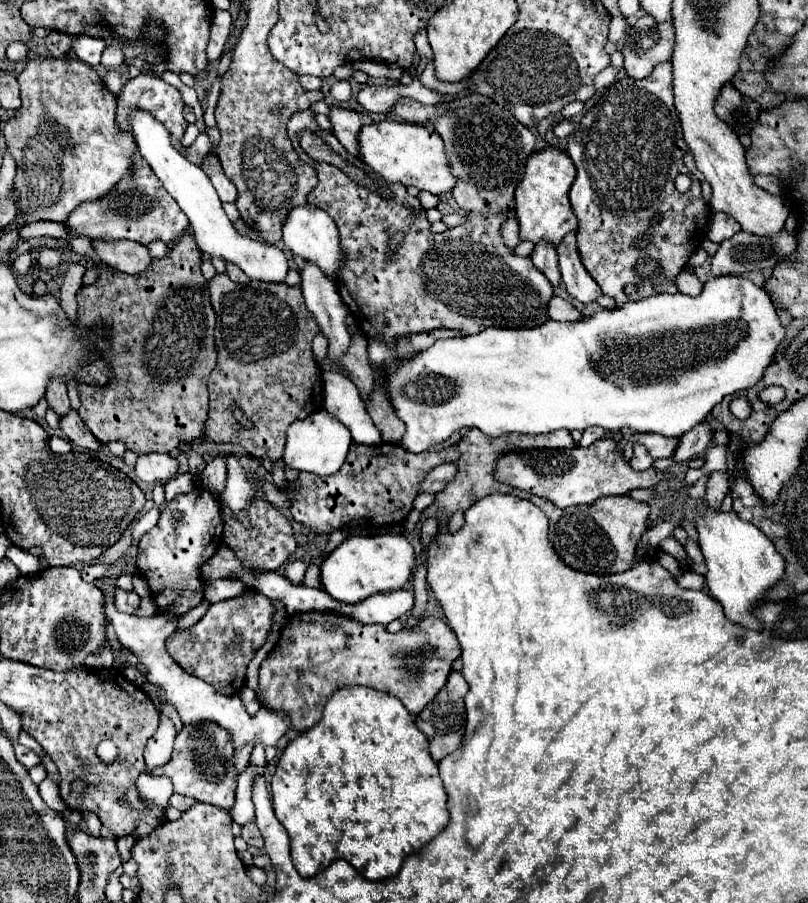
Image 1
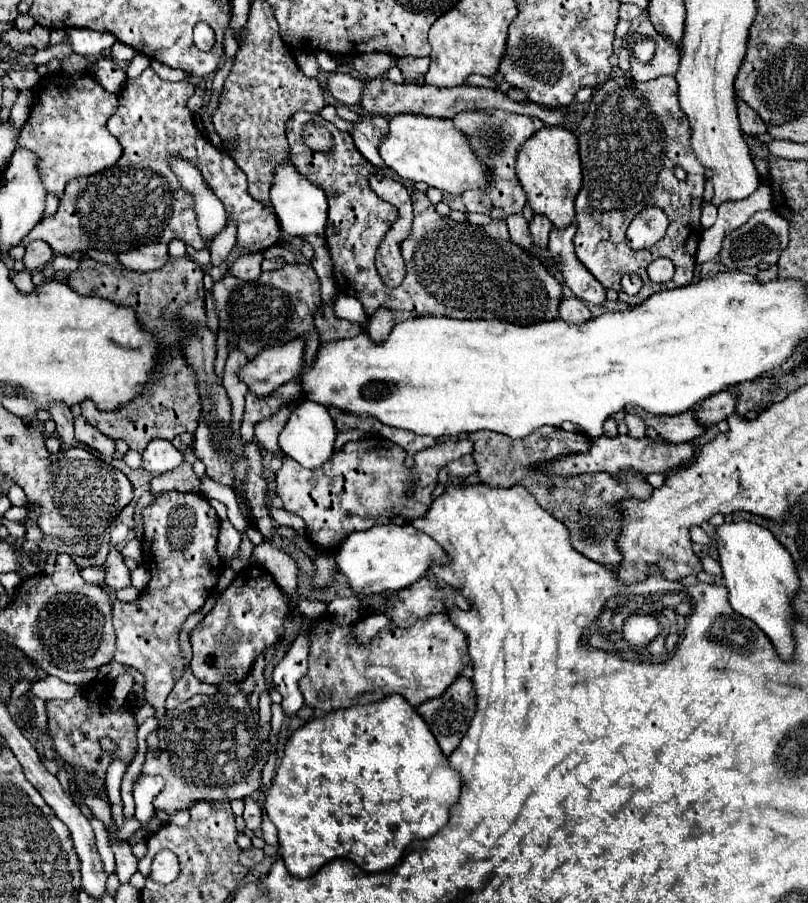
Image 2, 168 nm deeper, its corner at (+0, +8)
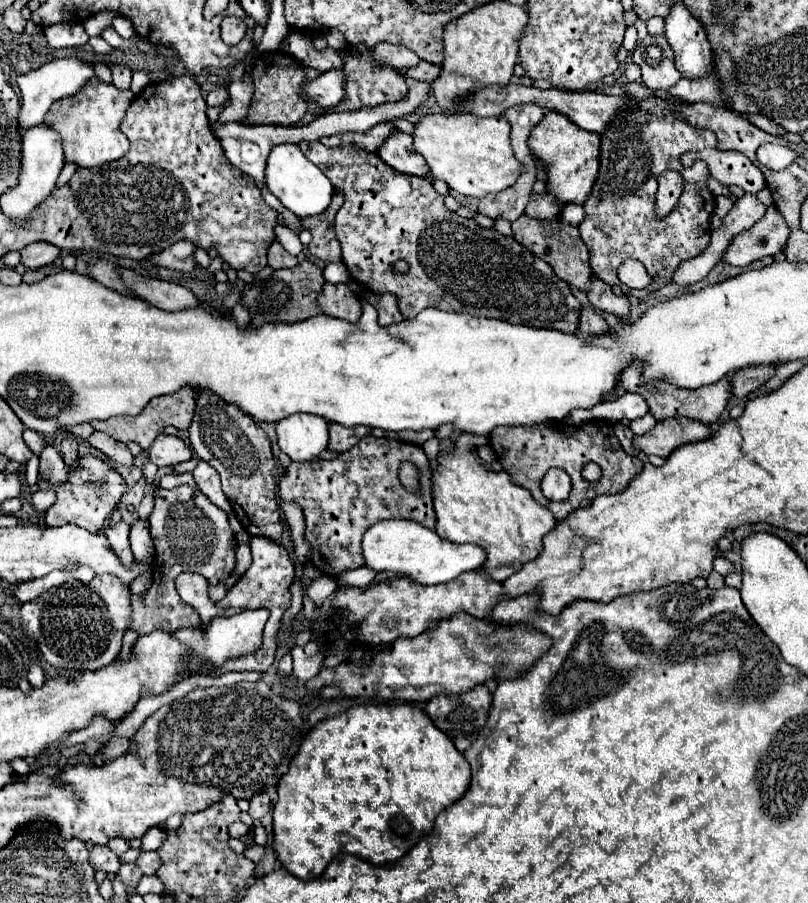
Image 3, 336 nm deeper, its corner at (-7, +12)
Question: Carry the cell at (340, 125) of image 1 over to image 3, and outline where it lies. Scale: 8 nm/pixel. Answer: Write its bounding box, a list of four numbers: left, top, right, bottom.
[377,130,429,176]

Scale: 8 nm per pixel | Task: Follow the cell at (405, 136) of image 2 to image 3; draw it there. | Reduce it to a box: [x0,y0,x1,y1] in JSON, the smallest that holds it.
[413,114,519,198]

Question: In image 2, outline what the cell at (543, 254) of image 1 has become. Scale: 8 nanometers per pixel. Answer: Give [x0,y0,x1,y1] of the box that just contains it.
[530,214,552,246]

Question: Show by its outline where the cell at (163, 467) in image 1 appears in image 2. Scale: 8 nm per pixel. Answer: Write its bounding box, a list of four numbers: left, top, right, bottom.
[142,440,184,476]

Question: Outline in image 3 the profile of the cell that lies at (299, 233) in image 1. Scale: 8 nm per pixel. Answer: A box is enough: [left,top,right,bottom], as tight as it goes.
[265,144,335,218]

